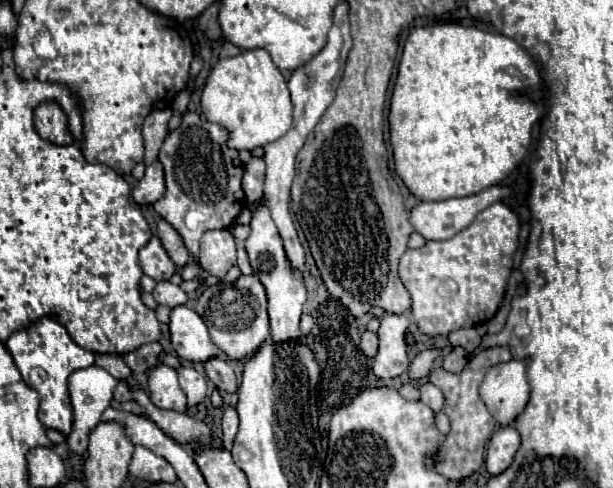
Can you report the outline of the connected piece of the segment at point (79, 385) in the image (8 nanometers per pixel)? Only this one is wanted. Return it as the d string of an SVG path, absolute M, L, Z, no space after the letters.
M88 366L88 368L82 368L82 370L76 370L70 374L68 378L68 392L70 392L70 404L72 404L72 414L74 414L74 420L72 420L72 432L68 434L68 446L72 450L70 458L72 458L72 464L82 470L82 452L88 448L88 432L92 430L92 424L98 424L100 418L102 418L102 412L110 406L110 400L112 400L112 392L116 388L118 380L114 376L110 376L104 368L100 366Z

